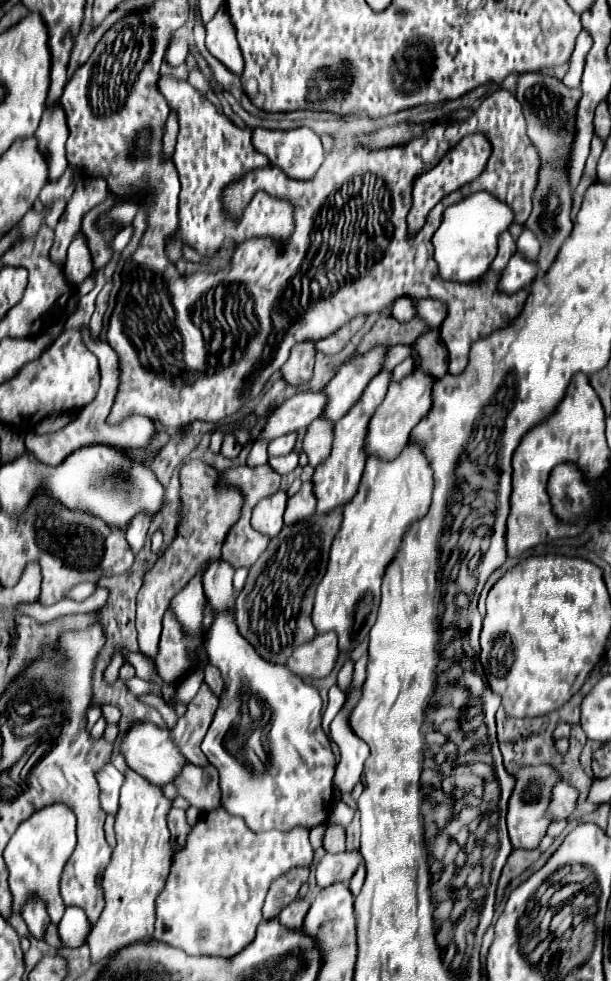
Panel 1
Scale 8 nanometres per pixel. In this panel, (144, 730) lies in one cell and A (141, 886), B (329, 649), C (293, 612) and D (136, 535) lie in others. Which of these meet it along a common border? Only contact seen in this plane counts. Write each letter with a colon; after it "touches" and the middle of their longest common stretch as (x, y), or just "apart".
A: touches (145, 777)
B: apart
C: apart
D: apart

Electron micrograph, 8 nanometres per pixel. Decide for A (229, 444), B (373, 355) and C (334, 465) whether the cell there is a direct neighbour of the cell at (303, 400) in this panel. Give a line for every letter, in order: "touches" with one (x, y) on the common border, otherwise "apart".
A: apart
B: touches (325, 403)
C: apart

